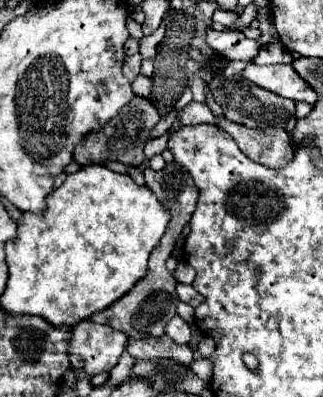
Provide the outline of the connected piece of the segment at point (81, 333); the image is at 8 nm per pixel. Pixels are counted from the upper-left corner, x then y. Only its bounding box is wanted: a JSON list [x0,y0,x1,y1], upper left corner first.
[68,320,128,376]

